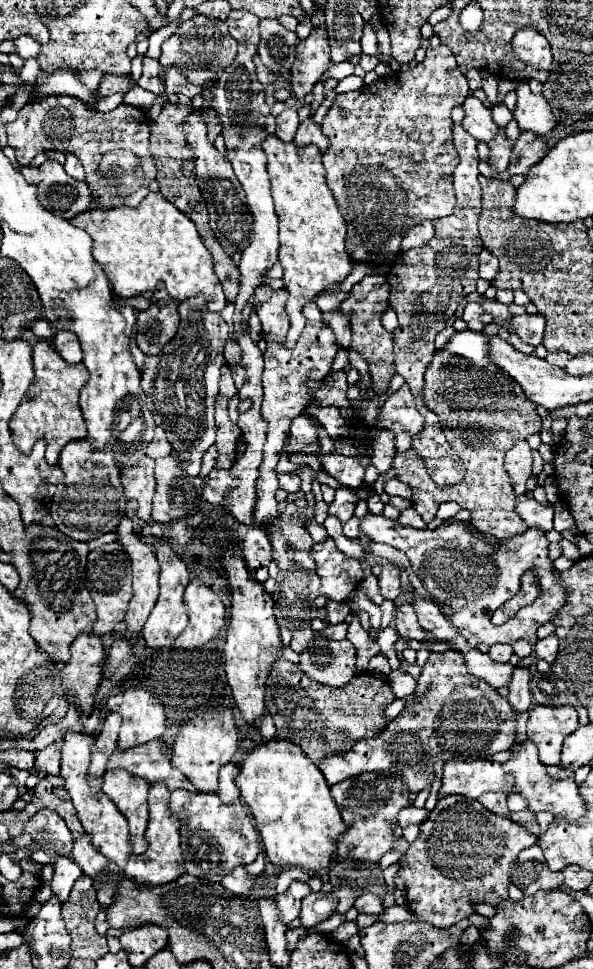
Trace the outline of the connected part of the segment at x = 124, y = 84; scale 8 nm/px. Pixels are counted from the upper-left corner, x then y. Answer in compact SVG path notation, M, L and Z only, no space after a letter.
M106 75L102 81L100 81L100 91L106 95L106 93L118 93L118 91L128 91L128 87L132 87L130 79L118 79L114 75Z

